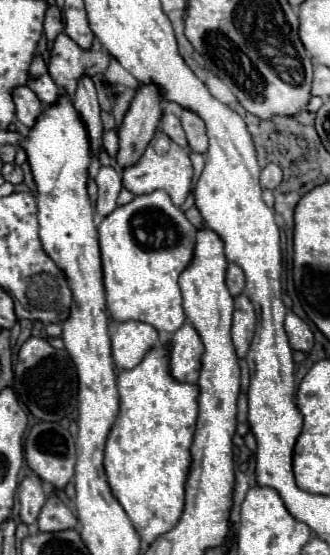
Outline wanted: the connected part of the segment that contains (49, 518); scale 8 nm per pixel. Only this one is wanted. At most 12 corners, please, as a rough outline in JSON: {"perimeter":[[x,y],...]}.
{"perimeter":[[51,495],[39,513],[39,531],[79,525],[75,513]]}

